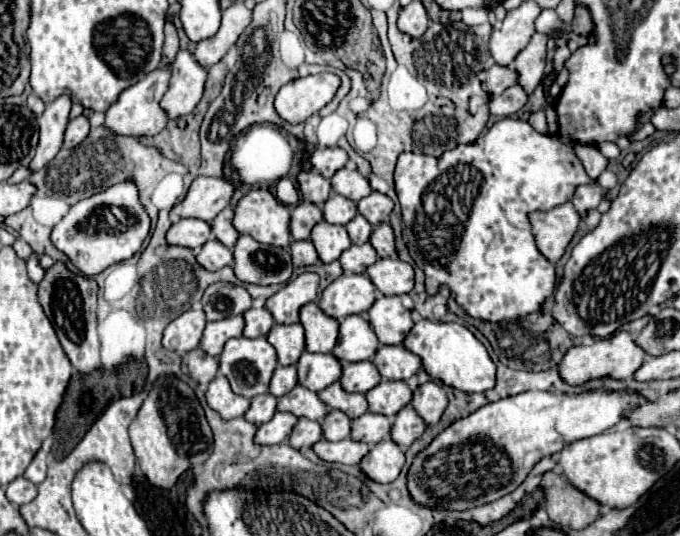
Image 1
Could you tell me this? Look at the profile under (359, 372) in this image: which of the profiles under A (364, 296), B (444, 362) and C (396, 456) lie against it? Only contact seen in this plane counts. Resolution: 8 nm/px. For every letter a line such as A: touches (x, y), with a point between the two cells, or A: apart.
A: apart
B: apart
C: apart

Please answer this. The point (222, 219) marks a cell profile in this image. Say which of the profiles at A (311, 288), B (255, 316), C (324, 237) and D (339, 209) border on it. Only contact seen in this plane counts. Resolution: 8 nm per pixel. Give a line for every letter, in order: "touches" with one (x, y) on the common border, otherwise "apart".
A: apart
B: apart
C: apart
D: apart

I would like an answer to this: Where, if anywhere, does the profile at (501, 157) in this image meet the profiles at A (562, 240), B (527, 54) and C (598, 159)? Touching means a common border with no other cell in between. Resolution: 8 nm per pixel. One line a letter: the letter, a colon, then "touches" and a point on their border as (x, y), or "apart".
A: touches (532, 232)
B: apart
C: touches (581, 163)

